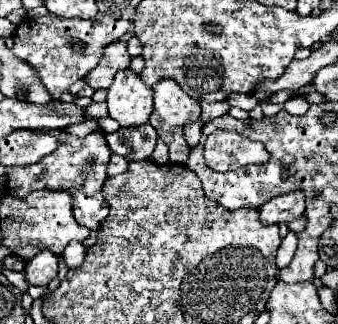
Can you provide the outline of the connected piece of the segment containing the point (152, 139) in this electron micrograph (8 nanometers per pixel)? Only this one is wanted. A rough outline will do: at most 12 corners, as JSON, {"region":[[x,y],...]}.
{"region":[[150,124],[106,134],[128,162],[150,160],[158,134]]}

